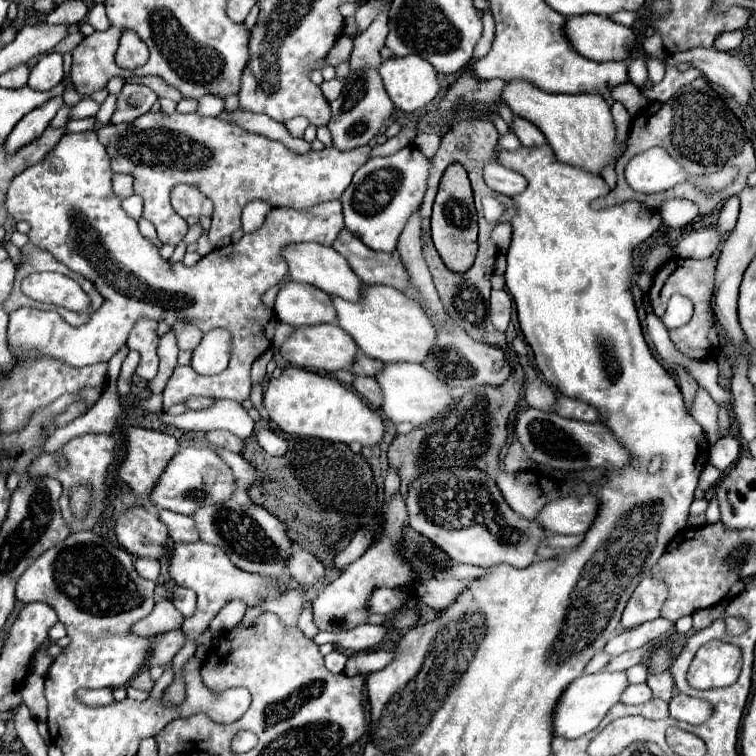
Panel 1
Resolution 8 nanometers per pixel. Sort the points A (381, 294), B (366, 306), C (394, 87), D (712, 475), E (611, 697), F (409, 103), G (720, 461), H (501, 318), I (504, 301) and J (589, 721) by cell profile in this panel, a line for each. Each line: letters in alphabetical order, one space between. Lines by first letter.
A B
C F
D
E J
G
H I

